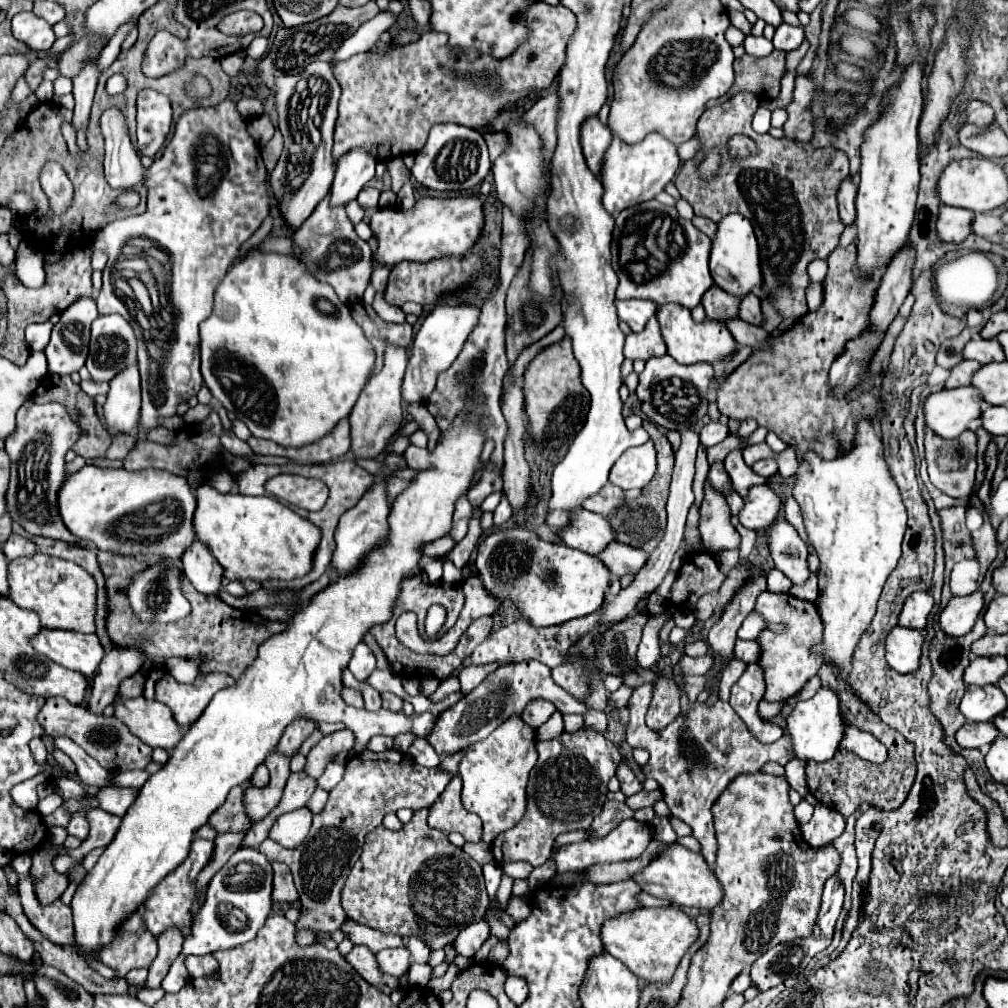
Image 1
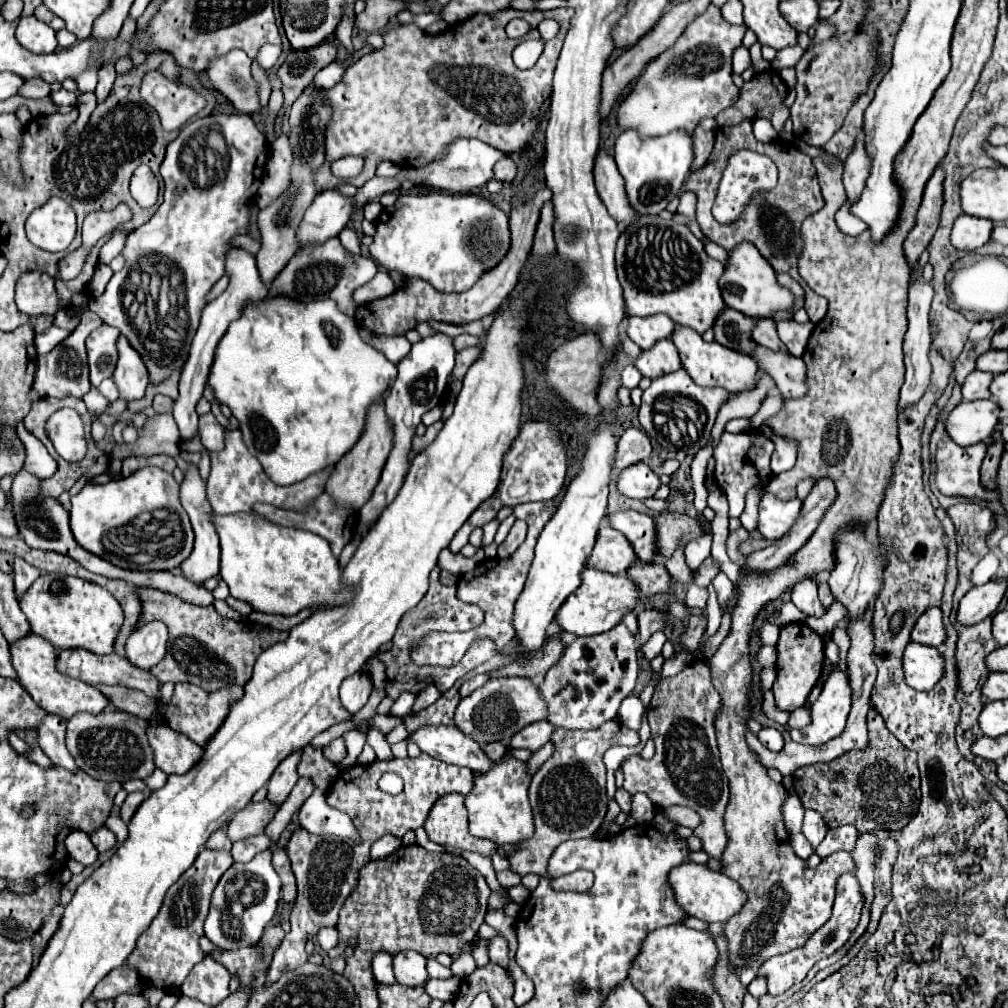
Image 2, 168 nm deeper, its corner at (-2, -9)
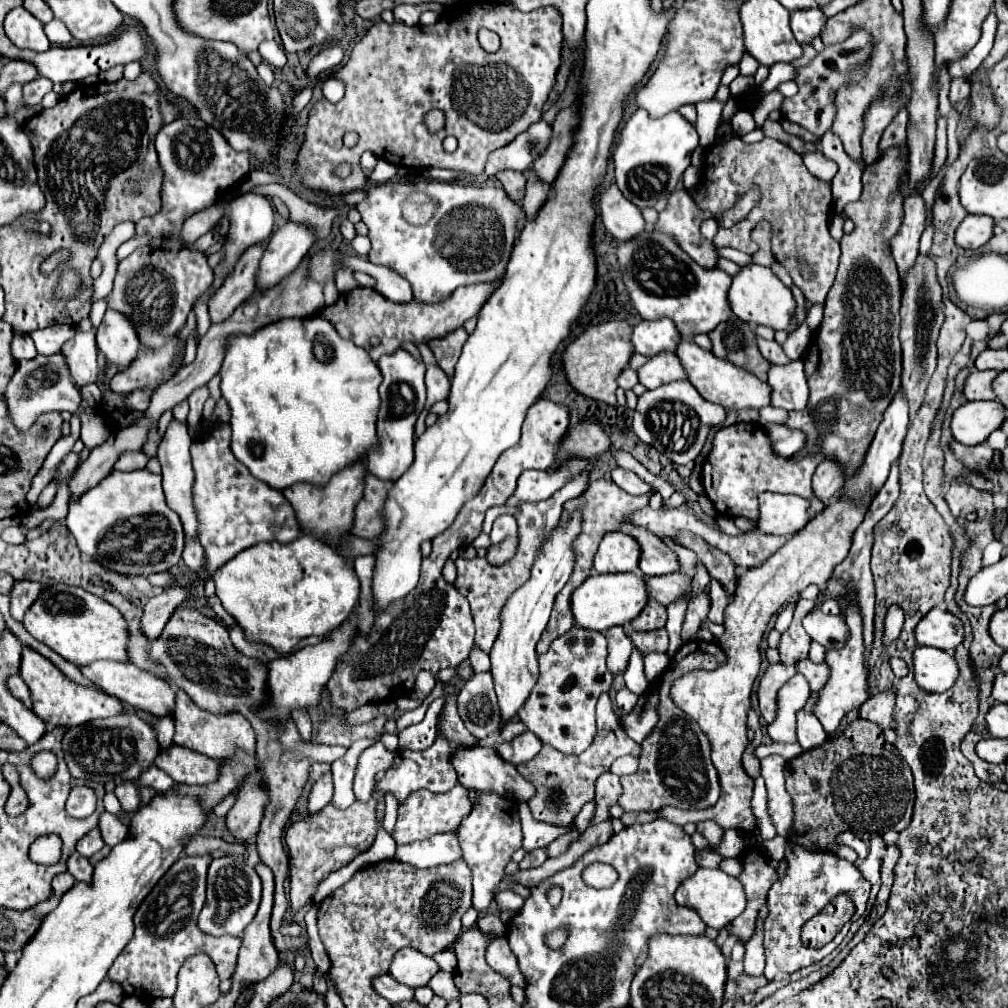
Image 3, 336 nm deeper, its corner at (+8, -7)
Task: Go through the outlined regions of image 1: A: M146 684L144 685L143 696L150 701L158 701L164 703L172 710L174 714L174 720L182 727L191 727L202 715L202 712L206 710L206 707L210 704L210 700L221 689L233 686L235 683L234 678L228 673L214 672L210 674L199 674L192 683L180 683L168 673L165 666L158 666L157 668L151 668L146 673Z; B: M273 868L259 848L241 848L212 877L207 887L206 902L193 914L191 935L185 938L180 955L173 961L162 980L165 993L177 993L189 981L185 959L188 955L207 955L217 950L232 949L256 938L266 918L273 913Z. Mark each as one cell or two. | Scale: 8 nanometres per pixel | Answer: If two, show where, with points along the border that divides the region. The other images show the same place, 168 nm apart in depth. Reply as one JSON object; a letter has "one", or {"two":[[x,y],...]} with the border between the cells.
{"A":"one","B":"one"}

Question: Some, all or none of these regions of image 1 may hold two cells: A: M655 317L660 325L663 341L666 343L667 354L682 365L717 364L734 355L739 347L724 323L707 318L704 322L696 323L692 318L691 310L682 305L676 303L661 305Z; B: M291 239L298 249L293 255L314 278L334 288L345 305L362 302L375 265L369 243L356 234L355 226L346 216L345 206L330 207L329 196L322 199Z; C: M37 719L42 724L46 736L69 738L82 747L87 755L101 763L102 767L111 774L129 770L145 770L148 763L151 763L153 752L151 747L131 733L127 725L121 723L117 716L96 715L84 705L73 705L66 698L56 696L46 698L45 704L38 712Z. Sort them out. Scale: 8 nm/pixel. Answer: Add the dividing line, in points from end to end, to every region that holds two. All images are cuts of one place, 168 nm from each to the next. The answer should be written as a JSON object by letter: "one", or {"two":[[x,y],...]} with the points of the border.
{"A":"one","B":"one","C":"one"}

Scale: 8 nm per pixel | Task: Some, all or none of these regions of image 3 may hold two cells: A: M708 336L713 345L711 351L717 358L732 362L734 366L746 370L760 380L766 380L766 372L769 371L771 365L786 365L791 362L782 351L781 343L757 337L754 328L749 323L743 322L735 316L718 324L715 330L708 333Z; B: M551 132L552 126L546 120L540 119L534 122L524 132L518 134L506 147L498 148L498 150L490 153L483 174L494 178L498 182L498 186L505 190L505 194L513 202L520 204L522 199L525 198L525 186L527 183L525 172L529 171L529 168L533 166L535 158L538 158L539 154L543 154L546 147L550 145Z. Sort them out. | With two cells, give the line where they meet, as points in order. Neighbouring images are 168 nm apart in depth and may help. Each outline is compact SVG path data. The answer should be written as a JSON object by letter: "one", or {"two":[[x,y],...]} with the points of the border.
{"A":{"two":[[757,337],[756,344],[759,352],[771,364]]},"B":{"two":[[524,173],[512,169],[503,169],[494,177]]}}

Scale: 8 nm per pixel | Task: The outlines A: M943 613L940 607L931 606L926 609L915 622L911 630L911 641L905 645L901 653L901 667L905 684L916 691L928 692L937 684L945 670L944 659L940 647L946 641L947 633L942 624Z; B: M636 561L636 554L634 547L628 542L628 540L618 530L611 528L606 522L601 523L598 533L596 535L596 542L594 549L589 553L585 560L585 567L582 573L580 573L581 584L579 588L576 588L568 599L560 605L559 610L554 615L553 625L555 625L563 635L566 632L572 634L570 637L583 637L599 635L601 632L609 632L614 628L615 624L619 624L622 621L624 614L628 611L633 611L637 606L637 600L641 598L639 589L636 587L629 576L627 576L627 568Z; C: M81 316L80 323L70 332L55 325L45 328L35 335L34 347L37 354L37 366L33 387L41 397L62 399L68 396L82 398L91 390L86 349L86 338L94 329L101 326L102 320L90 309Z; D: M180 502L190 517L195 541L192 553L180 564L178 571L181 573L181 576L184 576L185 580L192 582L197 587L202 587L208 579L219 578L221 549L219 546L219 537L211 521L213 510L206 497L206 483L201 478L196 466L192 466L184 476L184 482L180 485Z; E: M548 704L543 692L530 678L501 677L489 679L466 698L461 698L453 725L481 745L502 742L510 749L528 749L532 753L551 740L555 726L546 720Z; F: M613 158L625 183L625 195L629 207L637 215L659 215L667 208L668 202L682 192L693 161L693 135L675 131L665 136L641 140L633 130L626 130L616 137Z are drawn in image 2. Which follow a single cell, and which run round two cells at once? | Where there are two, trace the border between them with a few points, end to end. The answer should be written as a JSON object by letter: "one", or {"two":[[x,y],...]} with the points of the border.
{"A":{"two":[[911,641],[918,641],[939,648]]},"B":{"two":[[585,565],[611,573],[625,572]]},"C":{"two":[[71,333],[45,354],[37,355]]},"D":"one","E":{"two":[[545,719],[540,719],[522,727],[510,739],[508,745]]},"F":"one"}

